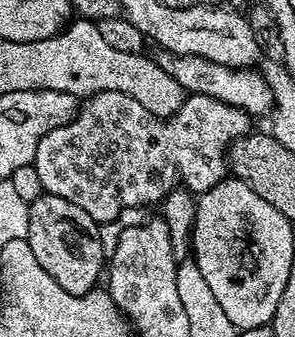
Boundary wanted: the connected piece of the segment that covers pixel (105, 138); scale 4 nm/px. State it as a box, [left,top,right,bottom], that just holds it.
[32,90,252,226]

